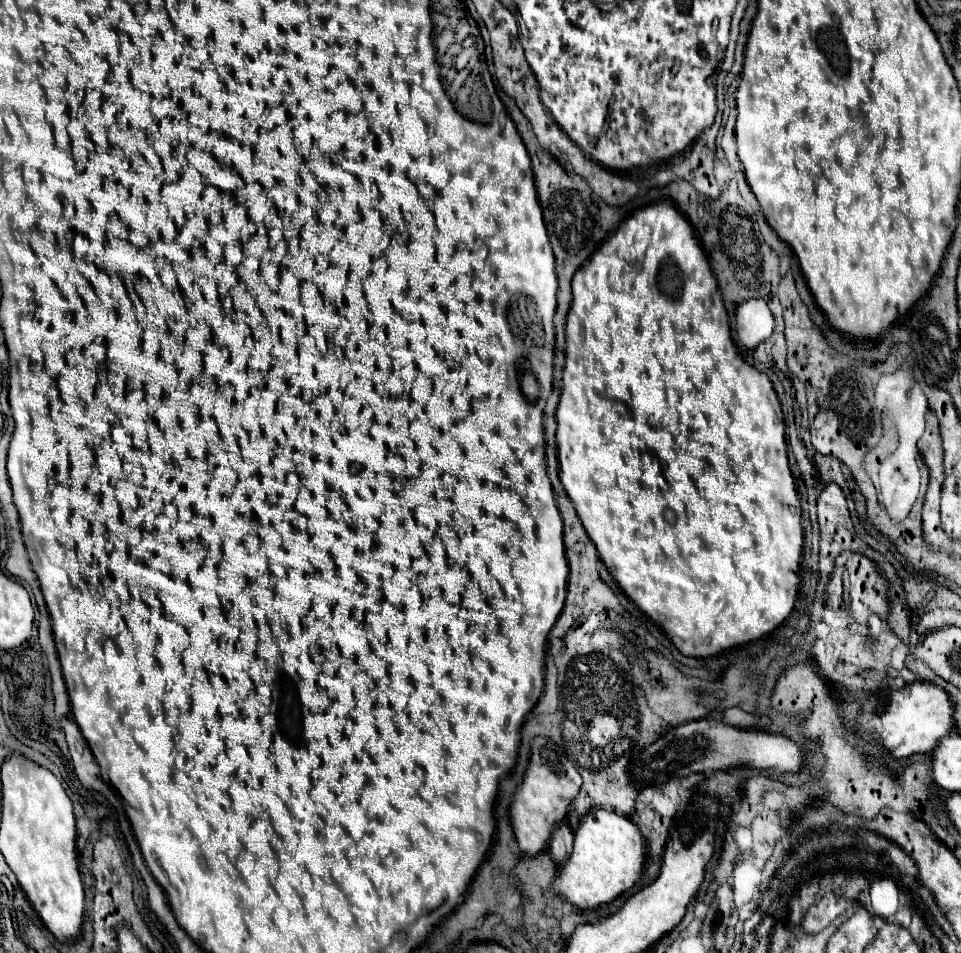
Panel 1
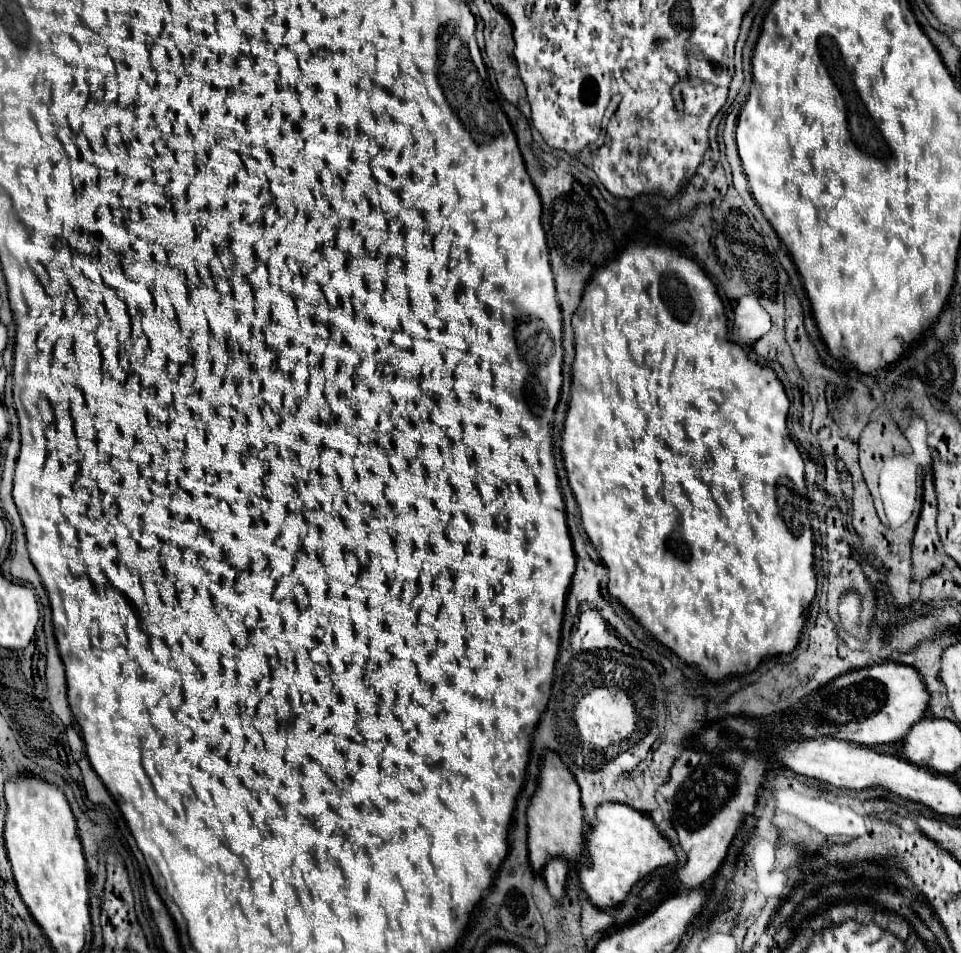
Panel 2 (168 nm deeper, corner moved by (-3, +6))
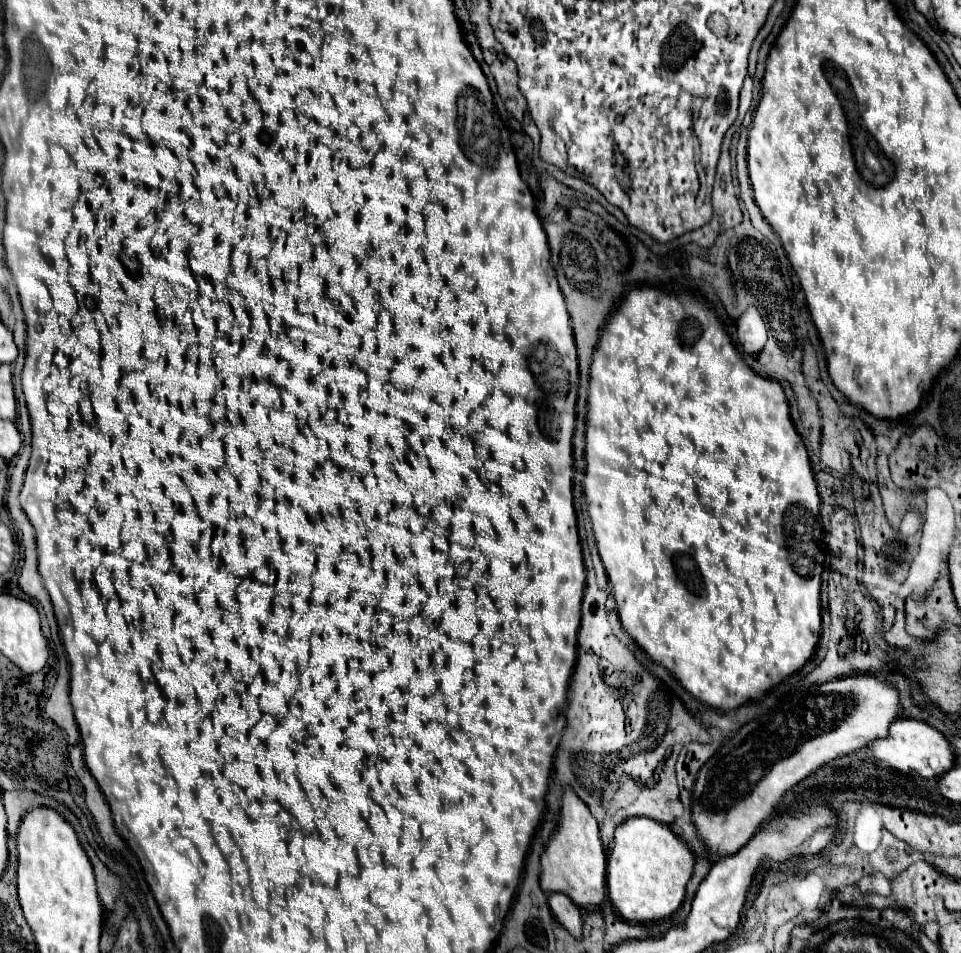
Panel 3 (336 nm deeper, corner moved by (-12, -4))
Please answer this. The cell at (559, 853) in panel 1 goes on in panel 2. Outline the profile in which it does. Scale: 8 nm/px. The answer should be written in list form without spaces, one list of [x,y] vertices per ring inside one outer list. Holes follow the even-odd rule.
[[[553,858],[543,870],[543,878],[547,882],[547,888],[549,888],[551,896],[557,900],[563,896],[567,872],[569,872],[569,862],[563,858]]]

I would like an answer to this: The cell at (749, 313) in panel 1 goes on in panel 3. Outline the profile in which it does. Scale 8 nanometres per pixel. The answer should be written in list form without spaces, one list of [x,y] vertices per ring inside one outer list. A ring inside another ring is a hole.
[[[750,306],[738,318],[736,334],[738,334],[740,346],[746,354],[758,354],[764,348],[764,344],[768,340],[768,328],[766,328],[762,316],[758,314],[758,310],[754,306]]]

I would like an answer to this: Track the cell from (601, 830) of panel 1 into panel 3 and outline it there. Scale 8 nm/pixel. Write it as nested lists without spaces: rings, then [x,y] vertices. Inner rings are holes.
[[[630,818],[616,828],[614,846],[608,854],[608,898],[614,910],[628,922],[662,920],[680,908],[692,870],[694,854],[670,826],[650,818]]]

